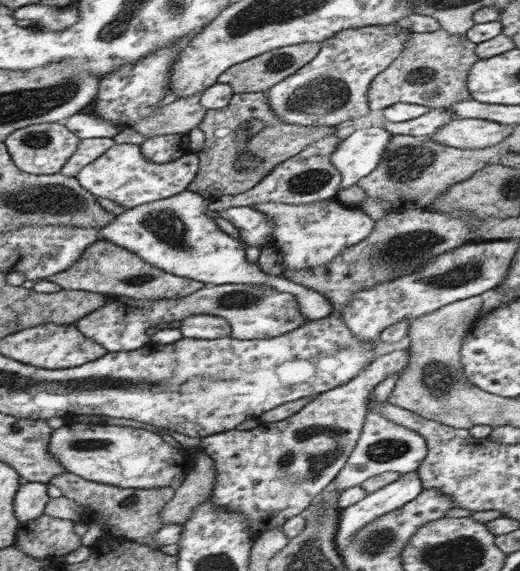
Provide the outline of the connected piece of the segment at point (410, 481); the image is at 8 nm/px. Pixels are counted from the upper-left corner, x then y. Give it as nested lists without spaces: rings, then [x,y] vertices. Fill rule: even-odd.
[[[408,472],[397,477],[396,481],[374,490],[357,502],[340,509],[339,527],[336,530],[335,547],[341,550],[359,528],[369,524],[375,517],[413,500],[422,489],[418,474]]]

